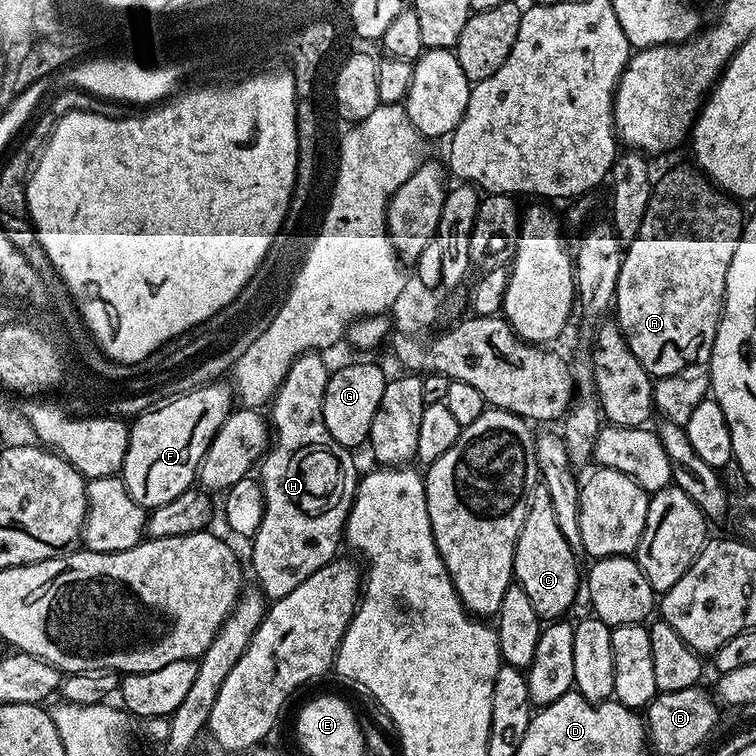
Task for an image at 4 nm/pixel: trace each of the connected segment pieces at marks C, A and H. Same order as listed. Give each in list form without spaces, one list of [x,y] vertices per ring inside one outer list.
[[[543,486],[532,491],[528,502],[526,522],[522,522],[522,530],[518,534],[518,542],[514,550],[514,566],[512,574],[515,583],[530,597],[534,610],[541,621],[551,622],[569,614],[572,603],[576,600],[576,591],[582,588],[582,568],[578,565],[578,557],[571,550],[569,542],[555,522],[554,509],[550,502],[550,494]]]
[[[672,168],[664,177],[655,181],[650,194],[650,206],[646,206],[646,214],[642,218],[642,226],[633,240],[627,241],[622,270],[618,270],[618,286],[616,287],[616,302],[614,305],[614,322],[622,330],[628,343],[628,349],[642,362],[642,366],[649,376],[659,378],[664,376],[678,376],[687,373],[695,364],[707,365],[714,350],[714,338],[718,334],[720,315],[724,312],[724,295],[726,294],[726,274],[730,270],[730,262],[734,259],[734,250],[738,250],[740,236],[744,233],[746,212],[740,208],[733,197],[720,191],[699,168]]]
[[[306,352],[292,366],[282,386],[276,392],[270,405],[270,428],[274,439],[258,464],[258,479],[264,495],[264,513],[262,526],[258,526],[252,548],[252,572],[256,575],[255,583],[269,601],[280,600],[294,586],[302,586],[310,574],[314,574],[322,566],[337,559],[336,552],[342,548],[344,527],[356,497],[358,471],[356,460],[349,449],[343,448],[334,438],[330,438],[330,430],[326,430],[324,417],[324,395],[330,368],[324,365],[323,355]]]

